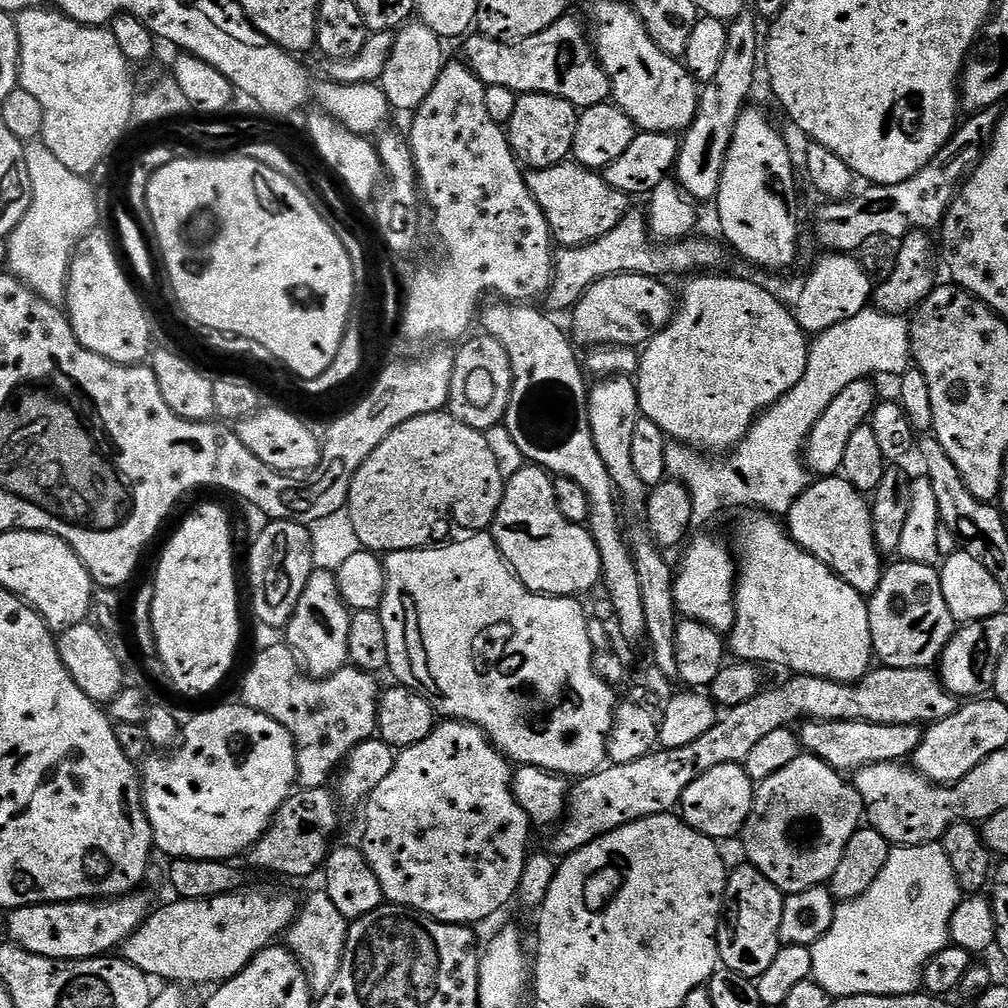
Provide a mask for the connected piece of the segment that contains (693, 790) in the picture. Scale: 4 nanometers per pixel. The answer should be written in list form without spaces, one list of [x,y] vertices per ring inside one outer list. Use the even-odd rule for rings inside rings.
[[[723,764],[706,770],[682,794],[678,805],[679,815],[694,830],[706,834],[711,840],[725,842],[731,836],[739,837],[744,830],[745,822],[752,813],[752,799],[756,796],[754,782],[743,764]]]

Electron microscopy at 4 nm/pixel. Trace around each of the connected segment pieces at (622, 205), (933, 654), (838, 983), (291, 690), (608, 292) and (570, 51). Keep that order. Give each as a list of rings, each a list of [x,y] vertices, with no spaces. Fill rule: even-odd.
[[[565,162],[543,170],[532,170],[526,176],[534,202],[546,214],[552,239],[560,248],[586,246],[602,234],[610,234],[627,214],[630,197],[622,190],[614,190],[599,171],[589,170],[575,162]]]
[[[916,561],[898,562],[892,568],[885,569],[879,586],[869,599],[873,653],[885,667],[928,668],[935,665],[943,655],[945,646],[957,630],[958,622],[950,613],[945,596],[942,594],[939,571],[933,565],[919,564]]]
[[[939,843],[893,847],[874,886],[858,898],[843,901],[836,909],[830,930],[811,945],[812,976],[833,998],[913,995],[921,987],[928,959],[949,947],[948,926],[961,901],[962,893],[954,878],[950,858],[946,858]]]
[[[287,643],[272,644],[264,648],[252,660],[248,673],[244,676],[244,685],[240,692],[243,703],[248,707],[274,718],[282,726],[286,726],[288,733],[292,735],[292,741],[296,743],[296,774],[300,788],[323,788],[329,782],[332,771],[339,769],[345,763],[348,756],[359,744],[373,739],[377,735],[376,715],[378,714],[378,702],[380,692],[376,688],[377,677],[370,672],[364,672],[360,668],[345,666],[329,676],[319,678],[309,676],[302,670],[301,661]]]
[[[627,272],[626,275],[624,276],[607,276],[606,278],[602,278],[598,282],[594,282],[587,290],[585,290],[583,298],[577,302],[576,307],[571,309],[570,312],[570,316],[572,316],[572,328],[570,327],[571,339],[575,341],[577,345],[592,344],[588,346],[615,346],[617,348],[635,349],[637,347],[636,344],[640,344],[639,346],[647,345],[649,340],[655,338],[656,335],[658,335],[658,333],[660,333],[663,328],[668,327],[668,323],[671,322],[672,317],[674,315],[674,300],[672,304],[672,292],[664,284],[667,283],[665,283],[663,279],[654,276],[638,276],[634,272]]]
[[[566,15],[546,30],[515,42],[492,40],[483,34],[469,35],[463,41],[463,63],[485,86],[506,86],[506,90],[517,94],[550,94],[570,102],[577,110],[603,104],[610,96],[608,76],[596,59],[589,33],[584,33],[574,17]]]

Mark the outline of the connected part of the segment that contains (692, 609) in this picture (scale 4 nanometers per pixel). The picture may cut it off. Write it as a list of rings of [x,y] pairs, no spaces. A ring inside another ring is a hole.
[[[712,536],[691,537],[690,543],[683,549],[684,557],[680,560],[680,568],[675,569],[674,598],[676,611],[685,620],[697,620],[710,626],[721,634],[731,633],[736,625],[736,581],[738,579],[738,564],[734,552],[720,540]]]

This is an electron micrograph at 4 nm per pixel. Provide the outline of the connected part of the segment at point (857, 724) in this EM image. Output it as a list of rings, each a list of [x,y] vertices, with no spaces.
[[[809,719],[799,725],[798,735],[807,755],[817,756],[841,774],[855,773],[865,764],[907,761],[922,739],[921,729],[915,724],[871,724],[865,720]]]

